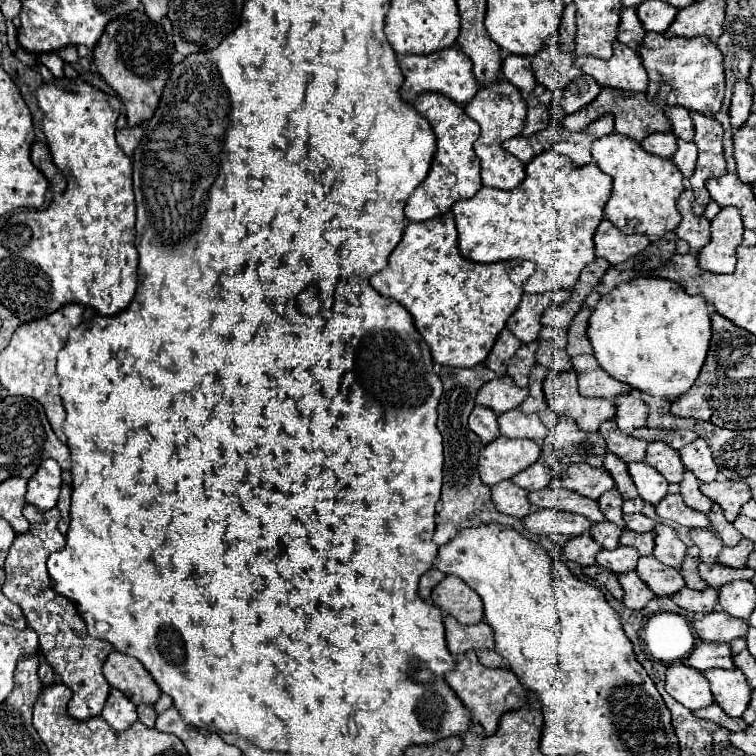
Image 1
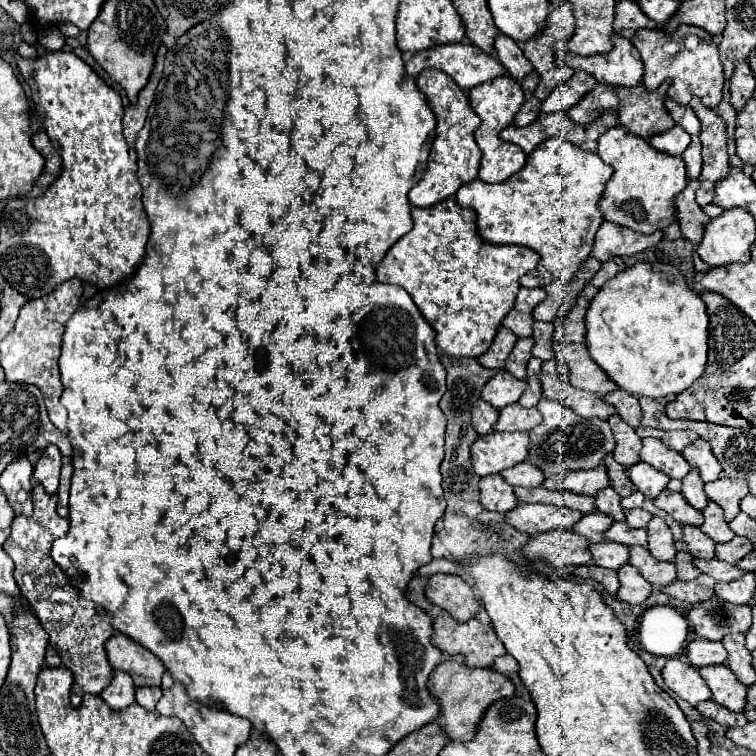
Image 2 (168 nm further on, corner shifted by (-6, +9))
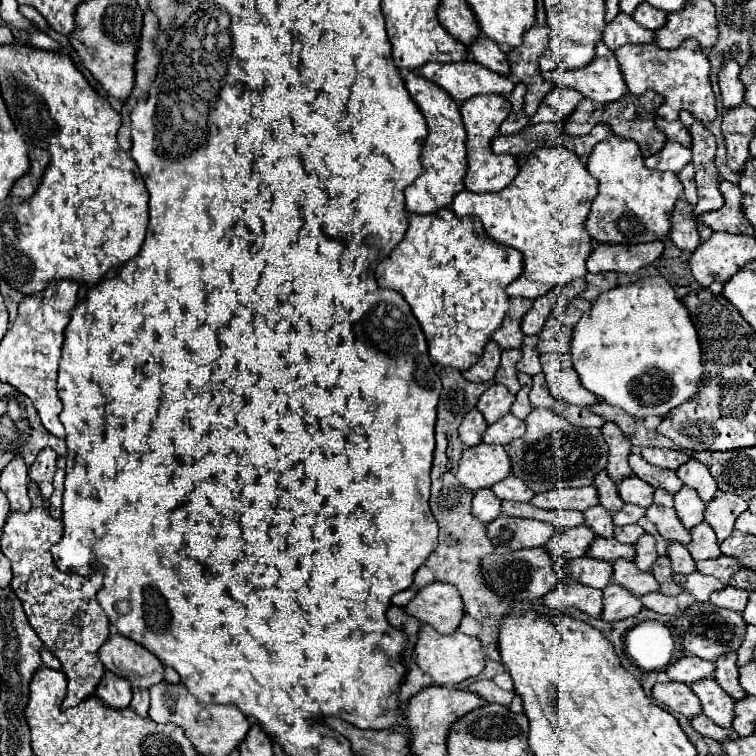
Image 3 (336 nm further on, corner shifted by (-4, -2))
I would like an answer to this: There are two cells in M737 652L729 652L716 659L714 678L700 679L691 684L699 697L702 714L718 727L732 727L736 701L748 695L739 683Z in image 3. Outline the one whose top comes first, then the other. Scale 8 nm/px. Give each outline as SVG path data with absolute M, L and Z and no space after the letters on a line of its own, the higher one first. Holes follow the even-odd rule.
M729 652L716 659L714 680L719 683L732 699L740 701L748 695L739 683L739 668L737 652Z
M714 678L694 681L691 689L694 695L699 697L702 714L712 719L718 727L732 727L736 700L732 699Z

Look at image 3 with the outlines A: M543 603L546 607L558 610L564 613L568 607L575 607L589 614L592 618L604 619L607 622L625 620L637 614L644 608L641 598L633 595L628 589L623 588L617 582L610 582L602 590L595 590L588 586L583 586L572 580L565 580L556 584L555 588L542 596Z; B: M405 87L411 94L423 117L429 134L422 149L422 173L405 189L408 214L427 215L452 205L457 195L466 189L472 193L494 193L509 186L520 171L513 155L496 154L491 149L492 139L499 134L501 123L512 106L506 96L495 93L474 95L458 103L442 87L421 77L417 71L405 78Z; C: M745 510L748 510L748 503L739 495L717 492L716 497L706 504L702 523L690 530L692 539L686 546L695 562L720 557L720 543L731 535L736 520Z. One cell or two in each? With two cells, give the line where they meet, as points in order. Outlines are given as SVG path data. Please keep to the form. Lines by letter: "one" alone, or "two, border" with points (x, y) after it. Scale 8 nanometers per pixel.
A: two, border (602, 589), (602, 603), (600, 617)
B: two, border (460, 103), (459, 112), (466, 135), (465, 149), (468, 162), (464, 178), (466, 187)
C: two, border (704, 519), (712, 528), (719, 544)

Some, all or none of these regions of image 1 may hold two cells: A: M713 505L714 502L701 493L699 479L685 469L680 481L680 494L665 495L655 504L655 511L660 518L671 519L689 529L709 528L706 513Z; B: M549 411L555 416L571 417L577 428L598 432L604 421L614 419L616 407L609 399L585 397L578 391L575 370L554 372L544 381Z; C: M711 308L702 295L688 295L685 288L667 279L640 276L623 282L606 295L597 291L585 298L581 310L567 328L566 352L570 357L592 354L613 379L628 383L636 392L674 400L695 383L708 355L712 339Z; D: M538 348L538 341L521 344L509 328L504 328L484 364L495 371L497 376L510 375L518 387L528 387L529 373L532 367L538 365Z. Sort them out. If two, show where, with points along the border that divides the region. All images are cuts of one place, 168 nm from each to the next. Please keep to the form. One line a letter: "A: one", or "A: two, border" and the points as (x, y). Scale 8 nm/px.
A: two, border (680, 494), (687, 504), (705, 514)
B: one
C: two, border (602, 295), (588, 318), (586, 328), (592, 353)
D: two, border (521, 344), (508, 361), (506, 366), (508, 373)

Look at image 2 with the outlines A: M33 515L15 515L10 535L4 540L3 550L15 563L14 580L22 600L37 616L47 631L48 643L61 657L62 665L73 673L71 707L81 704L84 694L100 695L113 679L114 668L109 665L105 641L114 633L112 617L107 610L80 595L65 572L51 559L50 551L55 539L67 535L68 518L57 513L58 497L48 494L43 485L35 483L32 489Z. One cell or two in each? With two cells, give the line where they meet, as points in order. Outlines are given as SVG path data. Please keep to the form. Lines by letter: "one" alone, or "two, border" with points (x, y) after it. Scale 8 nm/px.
A: one

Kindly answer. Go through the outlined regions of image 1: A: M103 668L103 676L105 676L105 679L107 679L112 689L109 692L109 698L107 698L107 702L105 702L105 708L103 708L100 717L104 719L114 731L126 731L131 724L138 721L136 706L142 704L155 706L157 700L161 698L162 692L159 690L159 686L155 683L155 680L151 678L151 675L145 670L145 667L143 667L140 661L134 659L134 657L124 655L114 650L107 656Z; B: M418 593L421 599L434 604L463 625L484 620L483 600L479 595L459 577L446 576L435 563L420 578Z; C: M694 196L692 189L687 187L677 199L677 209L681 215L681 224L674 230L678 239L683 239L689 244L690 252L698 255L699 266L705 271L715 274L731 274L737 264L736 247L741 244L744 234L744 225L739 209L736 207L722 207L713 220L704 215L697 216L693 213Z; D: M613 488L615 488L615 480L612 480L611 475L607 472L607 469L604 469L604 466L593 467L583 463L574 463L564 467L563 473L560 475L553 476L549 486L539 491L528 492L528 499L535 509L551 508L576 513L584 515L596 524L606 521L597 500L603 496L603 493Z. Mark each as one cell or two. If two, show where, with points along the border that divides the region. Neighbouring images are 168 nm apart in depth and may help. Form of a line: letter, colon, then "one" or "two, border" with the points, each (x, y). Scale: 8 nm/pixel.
A: two, border (112, 688), (114, 687), (121, 691), (135, 706)
B: two, border (446, 576), (431, 590), (429, 595), (431, 602)
C: two, border (710, 220), (709, 240), (698, 254)
D: two, border (549, 486), (575, 490), (596, 500)

